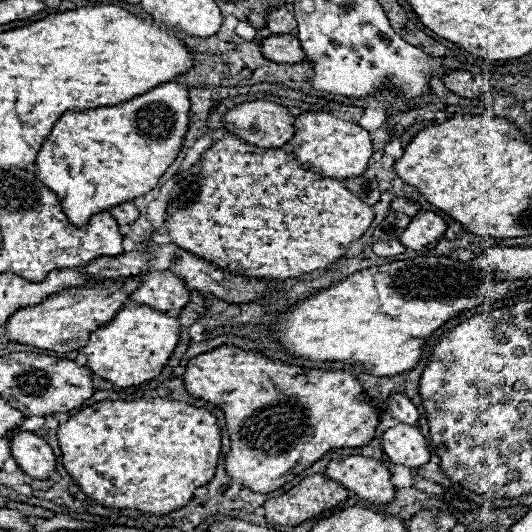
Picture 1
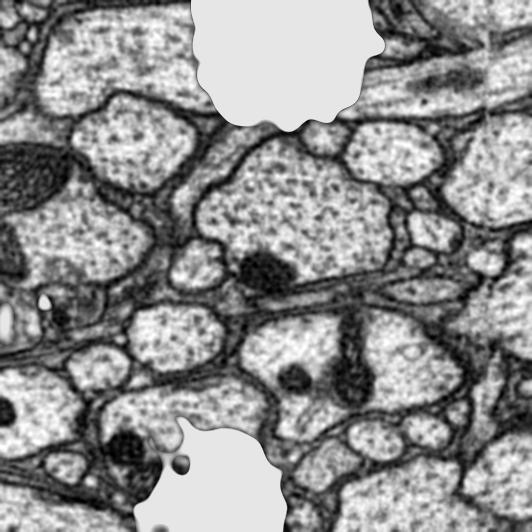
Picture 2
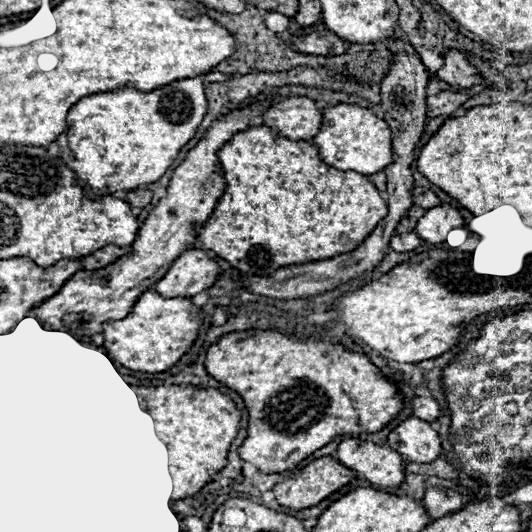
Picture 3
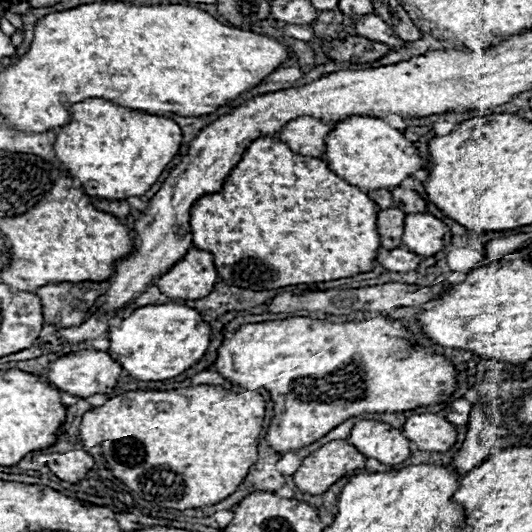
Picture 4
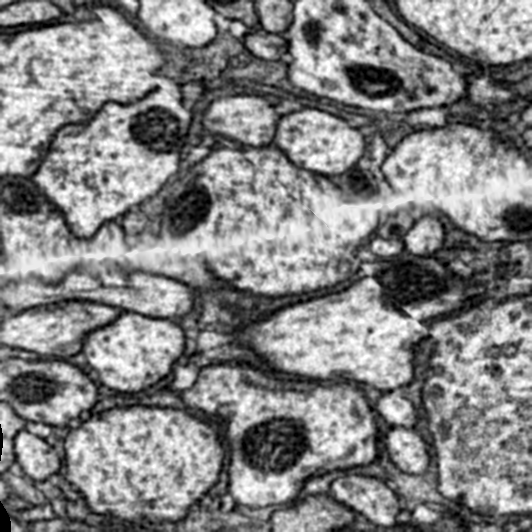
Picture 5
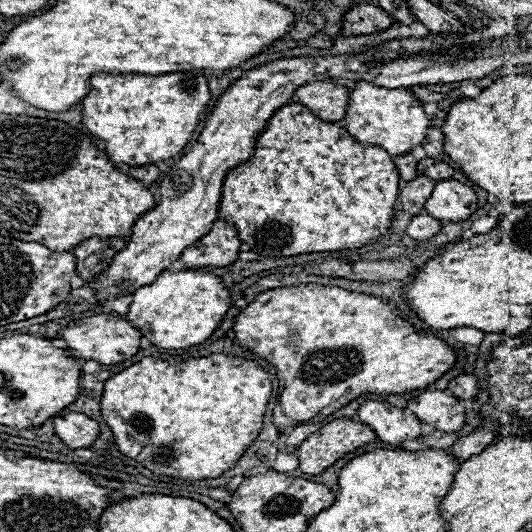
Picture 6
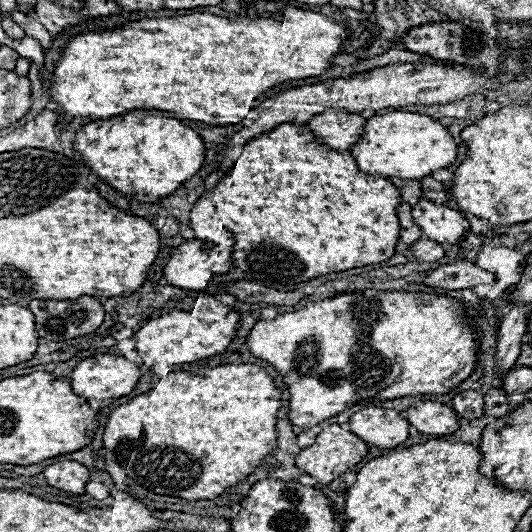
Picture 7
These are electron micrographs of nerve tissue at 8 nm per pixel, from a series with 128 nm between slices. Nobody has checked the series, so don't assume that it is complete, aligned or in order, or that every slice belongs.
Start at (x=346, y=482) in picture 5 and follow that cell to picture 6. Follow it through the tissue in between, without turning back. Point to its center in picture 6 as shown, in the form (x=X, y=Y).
(x=393, y=425)

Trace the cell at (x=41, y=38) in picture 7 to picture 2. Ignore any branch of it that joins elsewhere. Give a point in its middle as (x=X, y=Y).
(x=33, y=15)

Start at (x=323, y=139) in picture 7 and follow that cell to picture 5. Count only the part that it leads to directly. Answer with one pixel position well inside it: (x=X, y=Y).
(x=251, y=121)

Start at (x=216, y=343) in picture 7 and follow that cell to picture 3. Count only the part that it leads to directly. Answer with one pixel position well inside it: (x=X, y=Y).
(x=160, y=331)

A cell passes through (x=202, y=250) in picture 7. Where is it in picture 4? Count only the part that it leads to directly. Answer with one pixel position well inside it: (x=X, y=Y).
(x=193, y=277)

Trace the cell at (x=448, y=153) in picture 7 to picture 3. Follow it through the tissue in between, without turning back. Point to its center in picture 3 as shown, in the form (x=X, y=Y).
(x=353, y=138)

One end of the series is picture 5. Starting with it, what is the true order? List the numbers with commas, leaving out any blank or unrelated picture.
5, 1, 3, 6, 4, 2, 7

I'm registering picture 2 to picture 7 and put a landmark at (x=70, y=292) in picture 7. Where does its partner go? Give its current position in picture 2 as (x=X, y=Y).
(x=73, y=283)

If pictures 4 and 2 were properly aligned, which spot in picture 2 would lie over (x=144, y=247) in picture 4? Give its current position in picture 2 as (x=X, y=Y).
(x=152, y=244)

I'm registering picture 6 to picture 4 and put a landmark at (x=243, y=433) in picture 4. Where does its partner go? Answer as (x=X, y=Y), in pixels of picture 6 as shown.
(x=254, y=404)

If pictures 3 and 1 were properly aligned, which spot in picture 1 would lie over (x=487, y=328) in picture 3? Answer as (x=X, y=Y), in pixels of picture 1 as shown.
(x=477, y=333)

